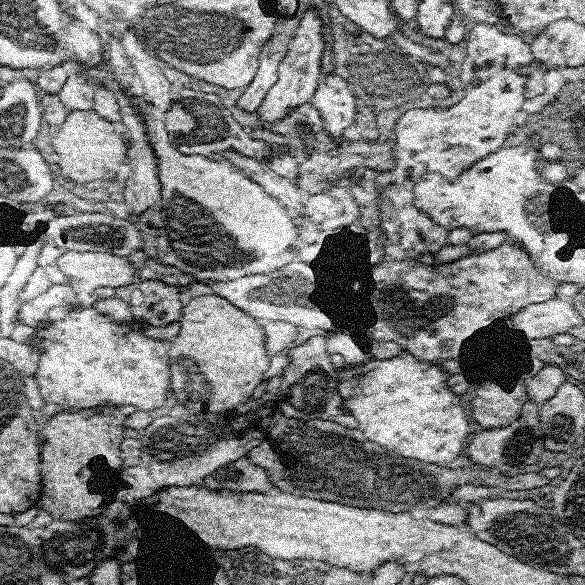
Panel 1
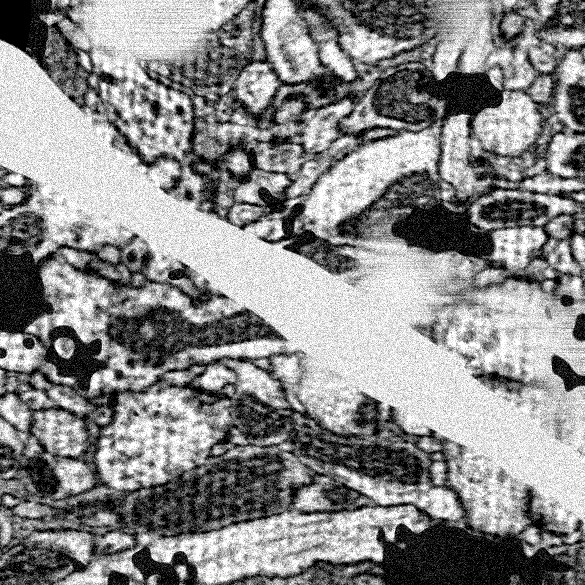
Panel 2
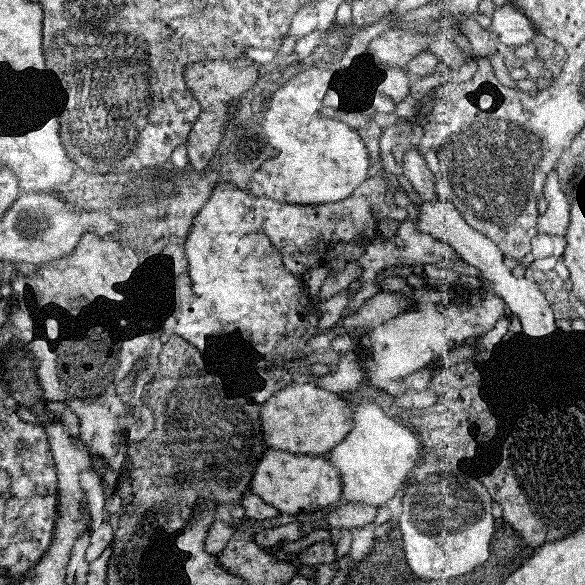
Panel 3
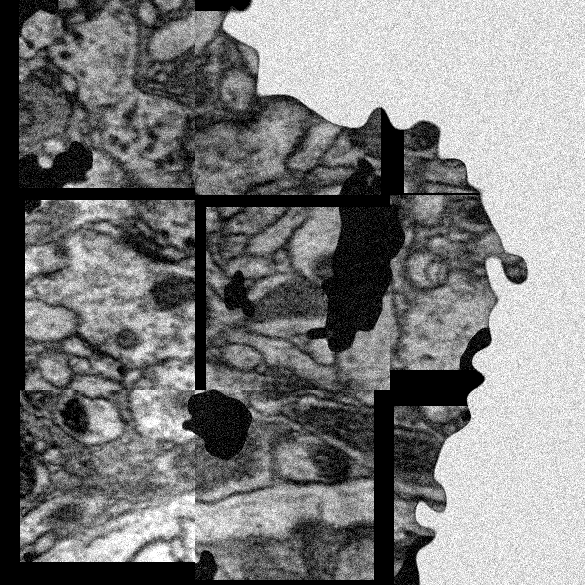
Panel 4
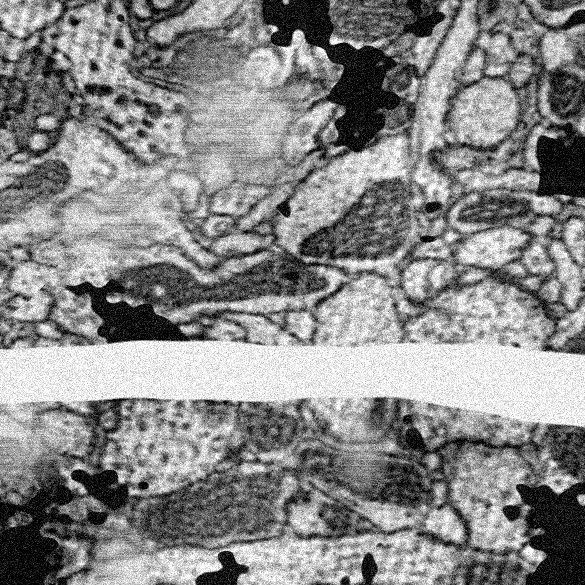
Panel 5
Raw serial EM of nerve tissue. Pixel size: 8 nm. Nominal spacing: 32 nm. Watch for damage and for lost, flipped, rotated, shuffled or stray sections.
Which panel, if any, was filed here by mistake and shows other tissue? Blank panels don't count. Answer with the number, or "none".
3

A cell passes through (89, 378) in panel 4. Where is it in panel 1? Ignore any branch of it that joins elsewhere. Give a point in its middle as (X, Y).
(497, 405)

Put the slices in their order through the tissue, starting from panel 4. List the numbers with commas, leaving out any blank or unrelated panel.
4, 5, 2, 1

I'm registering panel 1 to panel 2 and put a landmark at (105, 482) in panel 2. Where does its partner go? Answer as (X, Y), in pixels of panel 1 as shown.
(460, 453)

